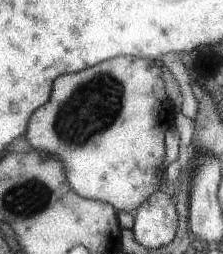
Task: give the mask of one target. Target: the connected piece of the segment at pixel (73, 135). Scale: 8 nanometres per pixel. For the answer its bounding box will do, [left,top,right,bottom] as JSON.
[25,56,176,214]

